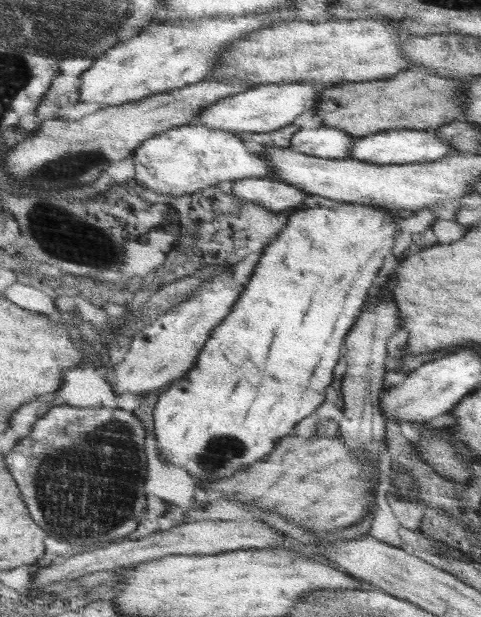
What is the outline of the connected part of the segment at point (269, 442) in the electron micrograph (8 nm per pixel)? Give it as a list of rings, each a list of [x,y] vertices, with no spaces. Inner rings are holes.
[[[342,201],[342,204],[337,208],[303,206],[293,210],[287,230],[282,235],[277,236],[276,240],[273,240],[272,244],[261,254],[243,294],[232,307],[232,312],[211,332],[211,338],[207,340],[206,346],[200,351],[196,368],[192,368],[184,379],[177,380],[176,384],[170,385],[168,390],[158,397],[153,417],[159,456],[186,469],[190,476],[198,477],[201,484],[223,482],[225,478],[236,474],[236,471],[244,470],[244,467],[267,458],[268,454],[275,450],[280,440],[292,434],[296,423],[306,416],[310,416],[326,399],[326,388],[331,386],[335,367],[339,364],[344,336],[352,328],[352,324],[356,322],[356,318],[362,310],[362,304],[368,296],[368,290],[374,282],[374,276],[378,274],[378,270],[382,266],[382,258],[392,252],[394,230],[396,230],[394,216],[390,216],[390,214],[386,216],[384,210],[378,210],[374,206],[364,206],[358,202]]]

